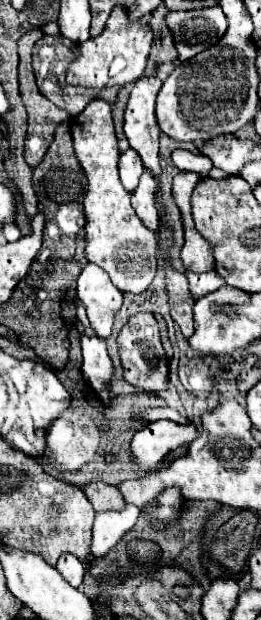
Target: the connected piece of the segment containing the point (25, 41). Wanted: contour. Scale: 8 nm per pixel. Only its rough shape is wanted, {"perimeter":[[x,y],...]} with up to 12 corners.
{"perimeter":[[43,37],[19,41],[19,91],[29,113],[25,161],[37,167],[57,125],[69,115],[37,89],[31,51]]}

